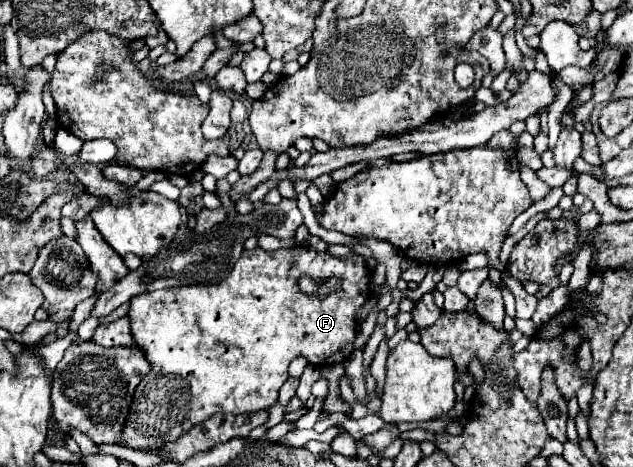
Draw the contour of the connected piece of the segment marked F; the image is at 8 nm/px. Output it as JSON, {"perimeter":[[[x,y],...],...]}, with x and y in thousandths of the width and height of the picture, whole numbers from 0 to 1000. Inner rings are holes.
{"perimeter":[[[411,529],[382,542],[382,550],[370,563],[363,589],[348,602],[344,610],[291,610],[291,615],[275,615],[275,619],[262,619],[262,623],[240,623],[240,627],[221,627],[212,632],[205,640],[205,700],[209,700],[209,722],[212,722],[212,739],[218,739],[218,747],[227,752],[234,777],[237,777],[237,794],[227,803],[224,820],[218,820],[209,863],[205,863],[205,880],[193,919],[193,953],[205,957],[205,961],[256,961],[262,949],[284,940],[294,923],[300,923],[300,914],[319,906],[322,897],[332,897],[341,884],[367,884],[367,889],[385,889],[385,884],[401,884],[411,876],[427,876],[436,854],[439,854],[439,833],[445,829],[445,820],[455,812],[455,782],[468,760],[480,760],[487,764],[487,773],[498,784],[523,784],[543,777],[556,756],[556,734],[566,709],[566,683],[562,670],[566,662],[578,649],[578,640],[585,636],[585,606],[588,606],[588,589],[585,576],[575,572],[575,559],[569,546],[556,546],[550,555],[528,555],[518,537],[496,537],[487,529],[455,529],[455,533],[439,533],[439,537],[417,537]],[[483,585],[487,593],[537,593],[540,597],[540,623],[537,627],[524,627],[515,640],[499,640],[499,636],[487,636],[474,623],[471,615],[471,593]]]}

